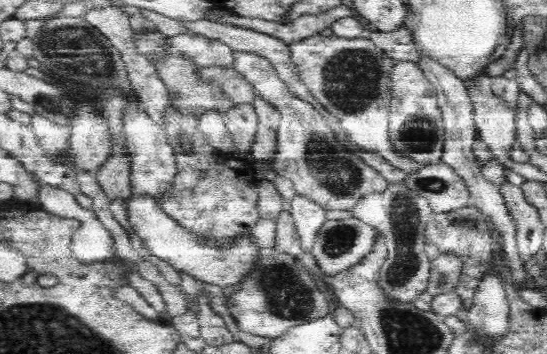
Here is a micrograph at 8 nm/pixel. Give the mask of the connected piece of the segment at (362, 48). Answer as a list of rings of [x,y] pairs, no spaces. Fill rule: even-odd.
[[[316,32],[307,38],[287,42],[285,45],[289,47],[291,60],[297,67],[301,81],[313,93],[315,100],[319,101],[325,109],[338,118],[339,126],[346,132],[347,138],[364,151],[376,152],[391,166],[403,171],[408,176],[425,170],[427,166],[434,165],[429,162],[413,160],[408,154],[403,154],[400,150],[397,150],[396,143],[392,142],[389,128],[390,106],[392,104],[390,73],[397,61],[391,58],[381,47],[378,47],[367,35],[345,38],[335,33],[331,36],[322,36],[320,32]]]

